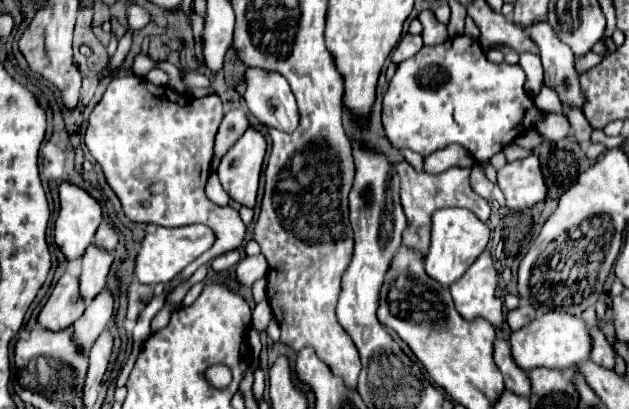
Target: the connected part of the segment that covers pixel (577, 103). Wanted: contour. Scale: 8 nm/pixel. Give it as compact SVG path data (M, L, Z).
M535 24L529 34L541 48L541 62L545 68L545 86L553 88L565 106L565 114L573 108L583 110L585 96L579 84L579 72L575 70L573 50L557 40L557 34L549 24Z

